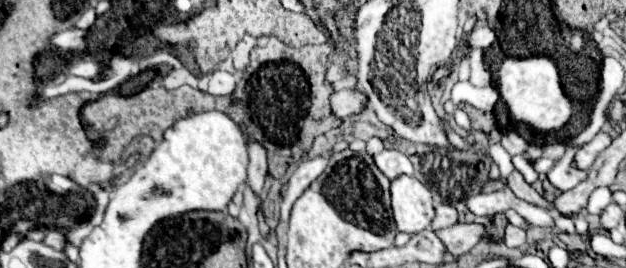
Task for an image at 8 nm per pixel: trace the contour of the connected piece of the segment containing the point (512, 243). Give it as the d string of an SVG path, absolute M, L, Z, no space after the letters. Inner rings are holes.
M513 224L505 226L505 244L509 248L519 248L525 246L525 232L521 228L515 228Z

